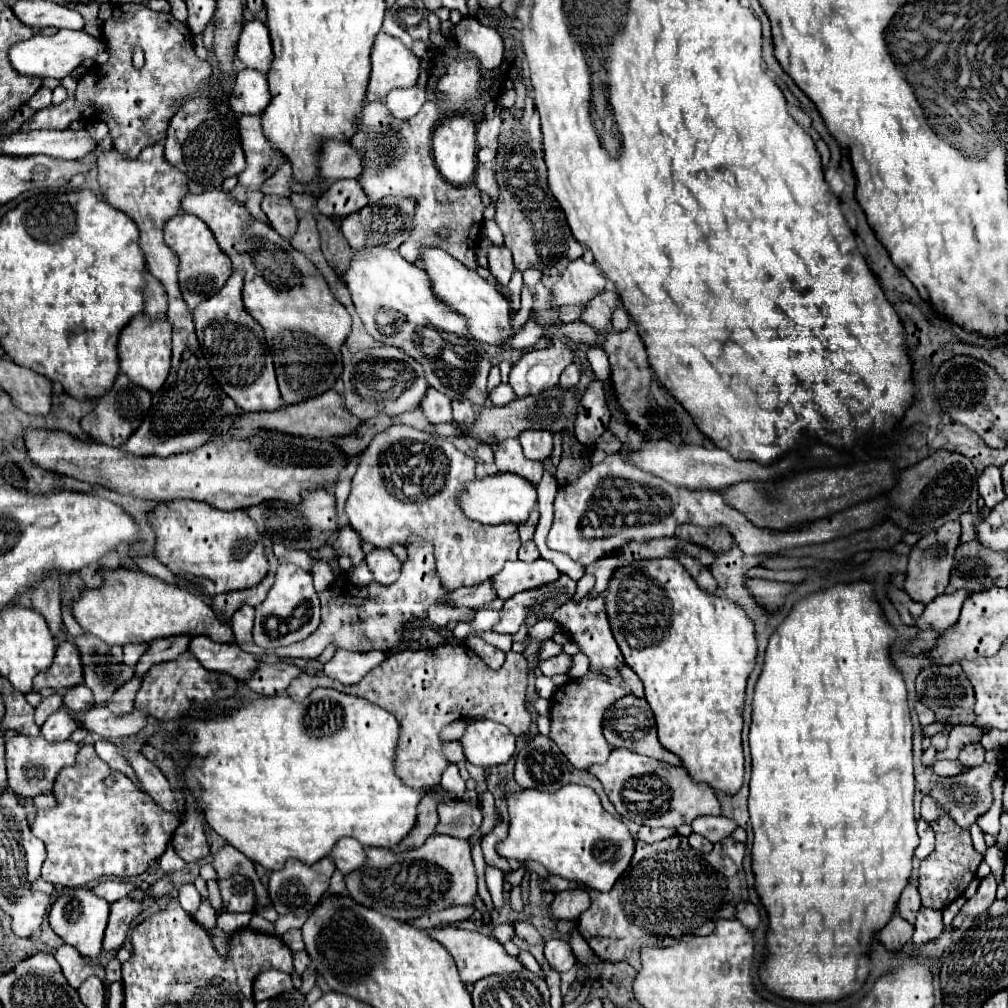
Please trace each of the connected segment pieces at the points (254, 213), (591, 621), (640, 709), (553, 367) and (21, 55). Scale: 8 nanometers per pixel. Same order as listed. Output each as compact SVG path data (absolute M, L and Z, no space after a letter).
M243 115L239 117L239 127L241 127L241 145L243 145L243 151L245 151L245 159L247 159L247 167L245 171L239 175L239 185L245 189L247 193L247 201L243 203L243 207L249 211L249 215L255 219L255 221L261 221L265 225L269 225L269 219L267 215L261 211L261 199L265 197L259 189L261 185L285 163L285 155L281 151L277 151L271 141L263 135L263 127L261 127L261 117L257 115Z
M603 595L597 597L597 599L589 599L585 597L581 603L575 603L575 601L567 601L563 607L559 607L555 613L551 615L531 615L527 619L527 625L533 625L535 621L539 619L555 619L559 623L559 627L563 631L567 631L571 635L571 639L579 645L579 649L589 657L591 661L591 671L597 673L597 675L605 675L605 677L619 677L619 669L623 665L623 659L621 659L621 651L613 639L613 633L611 633L611 627L609 627L609 621L607 621L607 615L605 615L605 605L603 605Z
M625 695L625 699L619 699L611 709L609 715L605 715L605 739L613 747L623 747L639 755L653 757L657 761L665 761L669 765L681 765L681 759L667 751L657 737L657 727L655 727L655 717L645 699L639 699L635 695Z
M553 339L551 347L533 349L513 365L509 385L517 397L537 395L549 387L555 387L565 367L573 361L575 351L563 339Z
M59 29L55 35L33 35L31 39L19 41L15 45L11 45L9 49L9 61L13 65L13 69L19 75L25 77L55 77L61 79L65 75L69 75L85 57L95 59L95 55L99 51L103 51L103 43L91 35L87 35L85 31L71 31L71 29Z

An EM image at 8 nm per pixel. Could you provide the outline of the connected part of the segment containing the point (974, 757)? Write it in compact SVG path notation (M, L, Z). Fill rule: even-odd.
M971 743L963 747L963 761L967 761L967 765L981 765L983 763L983 747L981 743Z

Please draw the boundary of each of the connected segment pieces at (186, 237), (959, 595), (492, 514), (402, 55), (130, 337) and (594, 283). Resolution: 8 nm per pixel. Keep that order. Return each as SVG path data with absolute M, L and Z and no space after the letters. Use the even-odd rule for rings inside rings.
M179 213L173 219L169 219L165 225L165 241L179 257L179 287L189 309L195 309L199 303L219 293L229 275L233 273L229 255L221 251L211 229L195 215Z
M957 589L955 593L949 595L939 595L937 599L933 599L931 603L925 605L925 611L921 615L921 619L915 621L915 625L919 629L933 629L933 631L945 631L951 625L957 623L961 607L965 603L967 597L971 597L973 593L967 589Z
M497 473L493 477L485 479L475 479L469 487L461 491L461 507L469 519L479 521L479 523L491 523L491 525L501 525L501 523L515 523L521 525L527 521L531 511L537 507L537 487L513 473Z
M379 31L371 49L367 101L381 101L395 87L411 87L419 79L419 59L393 35Z
M145 313L135 317L119 335L119 369L125 373L135 385L145 391L159 391L169 375L171 367L171 323L167 319L157 319L157 323L149 323Z
M575 259L567 265L561 279L553 285L553 305L579 305L591 301L595 295L599 295L607 287L607 277L599 271L597 263L585 263L583 259Z

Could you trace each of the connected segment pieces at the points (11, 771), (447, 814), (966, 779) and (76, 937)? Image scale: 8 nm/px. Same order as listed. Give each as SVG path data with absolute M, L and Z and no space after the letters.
M15 735L5 743L5 757L7 757L7 777L9 777L9 789L19 797L33 797L41 793L51 793L53 783L61 769L67 765L75 765L75 757L79 751L79 745L69 741L61 743L49 743L43 737L23 737Z
M445 797L445 803L441 803L439 815L441 819L437 825L437 833L459 839L469 839L483 821L483 813L479 811L479 807L469 807L467 803L449 797Z
M987 751L987 757L985 757L985 763L981 767L973 767L973 769L967 769L959 775L953 775L953 777L947 777L947 779L941 779L937 781L931 791L929 791L929 797L939 805L943 807L949 817L959 825L959 827L969 827L977 817L981 817L993 803L993 795L991 795L991 781L997 773L1001 765L1001 753L999 751Z
M65 889L61 893L51 911L49 911L49 923L51 929L71 947L75 947L85 959L97 961L101 953L101 941L103 941L103 931L107 925L107 915L109 915L109 903L101 897L95 897L89 889Z

